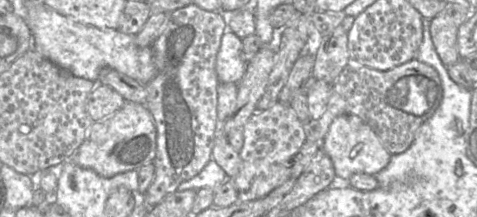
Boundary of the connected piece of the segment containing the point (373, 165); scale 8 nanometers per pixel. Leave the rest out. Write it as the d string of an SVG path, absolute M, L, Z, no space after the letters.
M356 115L337 117L322 141L322 148L331 158L336 177L340 181L348 181L357 173L375 175L388 165L392 156L373 129Z

